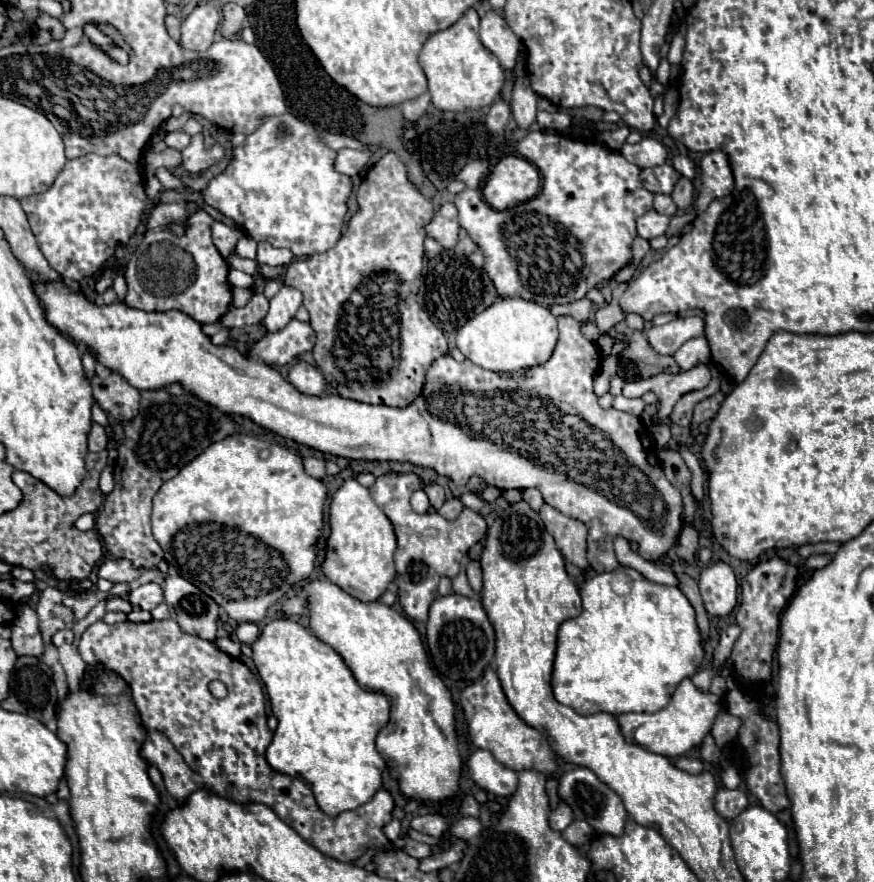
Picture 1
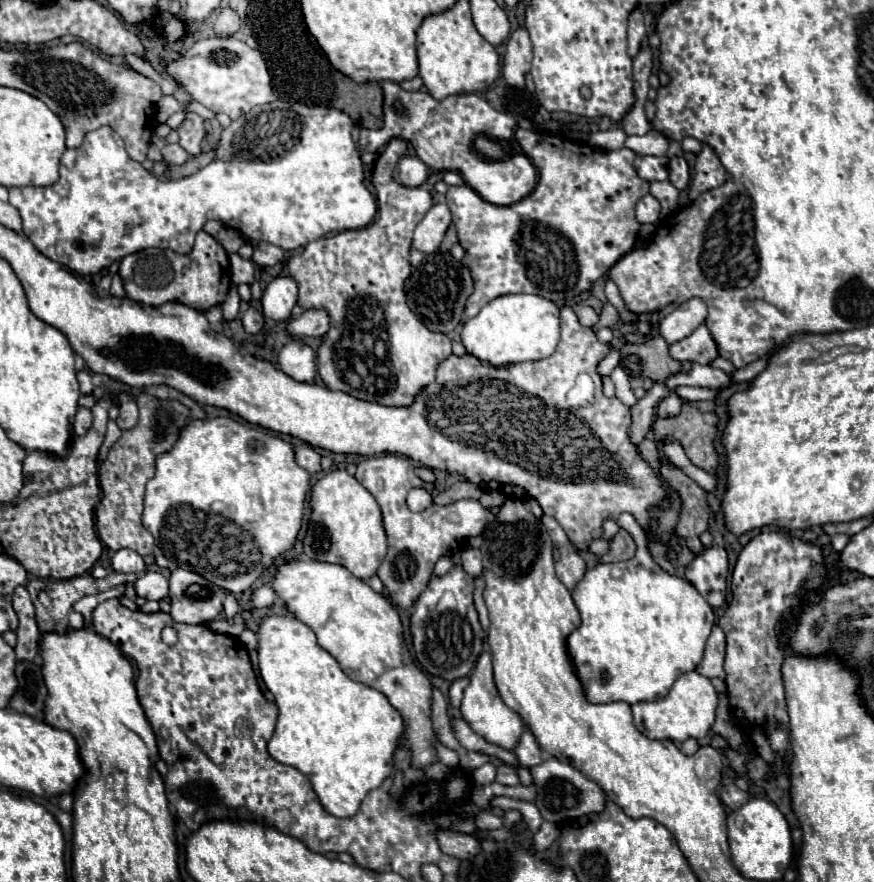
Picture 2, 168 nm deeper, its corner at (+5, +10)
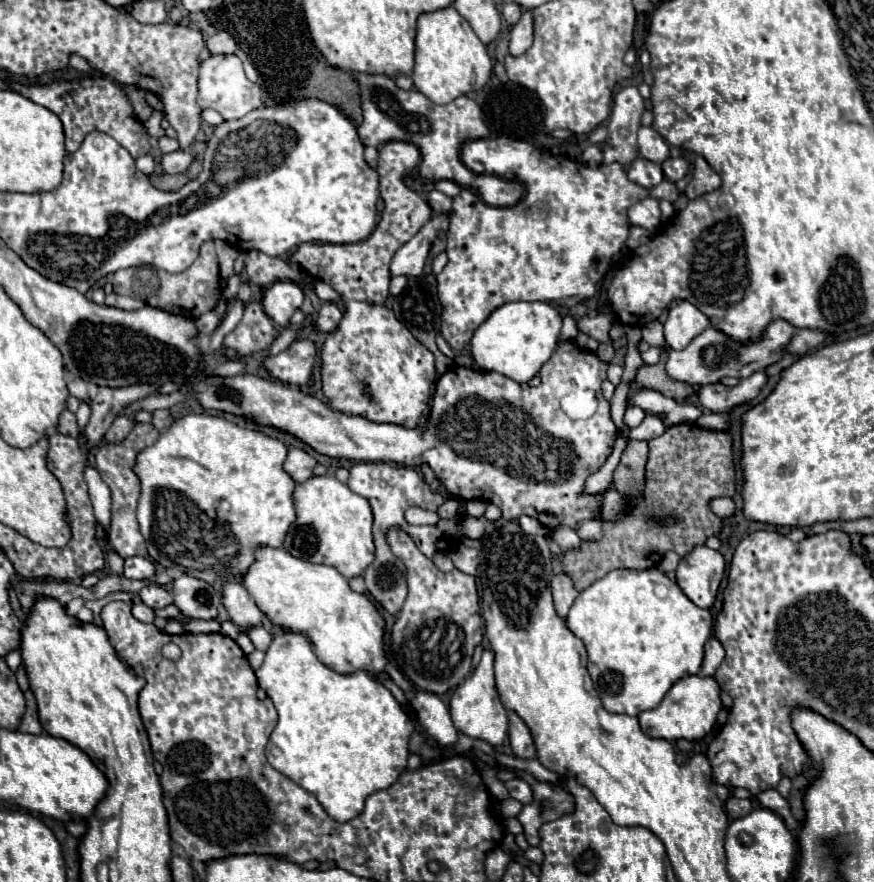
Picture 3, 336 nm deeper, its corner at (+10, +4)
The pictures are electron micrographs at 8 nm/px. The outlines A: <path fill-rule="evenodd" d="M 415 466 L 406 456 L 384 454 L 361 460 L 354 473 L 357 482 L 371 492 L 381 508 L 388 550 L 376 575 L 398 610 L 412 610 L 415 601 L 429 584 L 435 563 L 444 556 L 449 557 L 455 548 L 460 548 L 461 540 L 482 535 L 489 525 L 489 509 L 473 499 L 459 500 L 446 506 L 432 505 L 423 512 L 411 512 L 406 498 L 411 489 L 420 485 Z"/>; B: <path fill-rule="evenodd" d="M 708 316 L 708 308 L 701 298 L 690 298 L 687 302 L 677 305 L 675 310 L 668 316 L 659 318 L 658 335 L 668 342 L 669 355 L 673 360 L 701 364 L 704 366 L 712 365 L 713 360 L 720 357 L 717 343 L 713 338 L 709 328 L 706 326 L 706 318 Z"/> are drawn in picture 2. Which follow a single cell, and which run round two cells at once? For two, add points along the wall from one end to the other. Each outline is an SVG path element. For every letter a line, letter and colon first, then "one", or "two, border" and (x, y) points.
A: one
B: two, border (705, 323), (699, 325), (682, 339), (668, 345)

